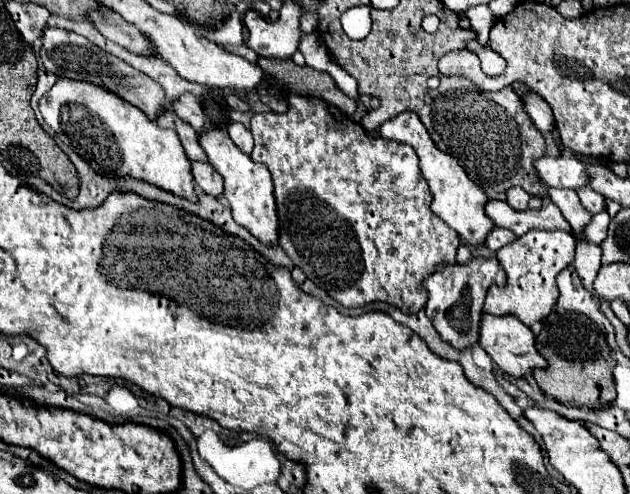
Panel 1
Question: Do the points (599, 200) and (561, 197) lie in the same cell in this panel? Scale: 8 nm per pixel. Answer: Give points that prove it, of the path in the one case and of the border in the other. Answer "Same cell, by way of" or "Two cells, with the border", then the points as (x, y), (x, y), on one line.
Two cells, with the border (576, 190), (581, 205), (592, 216)

